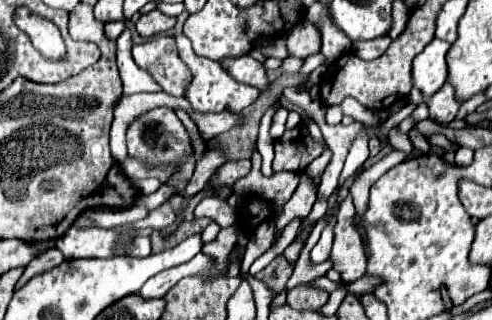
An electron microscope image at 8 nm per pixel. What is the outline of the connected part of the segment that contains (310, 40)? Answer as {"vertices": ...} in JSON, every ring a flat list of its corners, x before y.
{"vertices":[[308,20,294,26,282,38,284,38,286,46,288,46,288,52,296,58,308,58,312,54,318,54,320,46,322,46,318,30]]}

